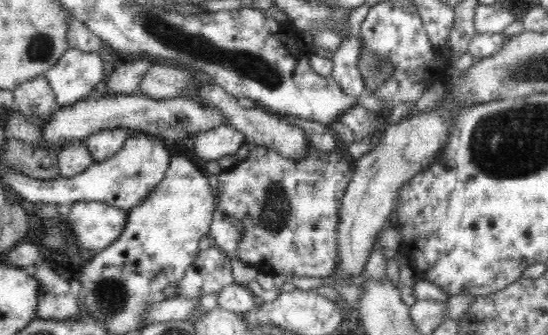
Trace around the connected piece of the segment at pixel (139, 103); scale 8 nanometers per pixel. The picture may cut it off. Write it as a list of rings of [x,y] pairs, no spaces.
[[[140,92],[131,95],[104,95],[88,98],[69,107],[61,107],[40,127],[43,146],[50,147],[56,142],[83,144],[85,138],[99,130],[125,128],[133,133],[140,132],[169,142],[184,136],[194,136],[198,132],[206,132],[224,124],[224,115],[208,105],[198,103],[196,97],[186,95],[154,100]]]

